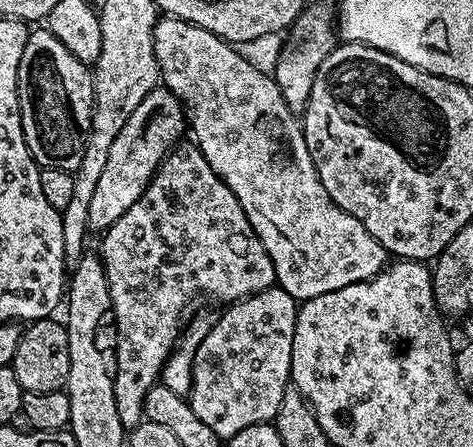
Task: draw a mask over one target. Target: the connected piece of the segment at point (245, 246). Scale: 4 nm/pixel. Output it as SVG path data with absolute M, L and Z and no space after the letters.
M193 142L179 143L162 159L157 174L150 179L150 184L144 190L144 194L140 194L140 198L136 202L132 202L132 206L128 206L126 213L113 226L106 229L101 240L102 249L100 249L100 255L102 264L106 268L106 277L110 283L112 321L114 320L115 326L118 327L118 357L115 360L113 357L112 360L112 375L114 377L114 389L116 390L116 410L120 413L120 422L126 430L129 430L141 424L146 415L144 404L148 394L153 390L155 384L159 383L161 376L158 375L161 374L162 367L165 366L166 359L169 358L170 351L173 350L174 343L178 340L178 327L182 324L182 311L198 295L207 296L210 300L219 300L222 306L229 306L235 300L243 300L246 296L260 294L264 290L275 287L274 267L272 266L272 258L264 250L258 235L254 233L254 228L248 222L236 194L232 194L232 190L218 177L216 170L212 170L212 166L208 166L208 158L204 158L204 154L198 149L198 145Z

